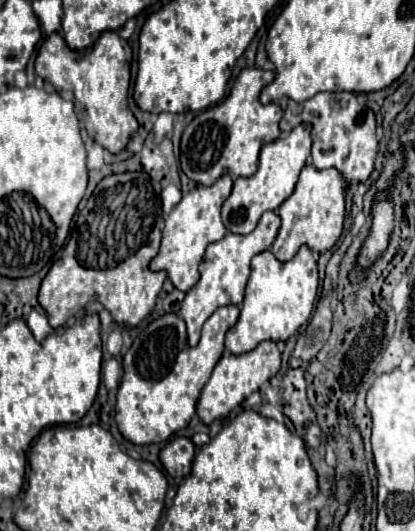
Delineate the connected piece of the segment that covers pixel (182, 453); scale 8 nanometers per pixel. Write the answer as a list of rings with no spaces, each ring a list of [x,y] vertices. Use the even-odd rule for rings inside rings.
[[[176,436],[160,450],[160,460],[166,472],[176,482],[180,482],[180,478],[188,474],[188,466],[192,466],[192,454],[196,454],[196,446],[192,444],[192,440],[184,436]]]

